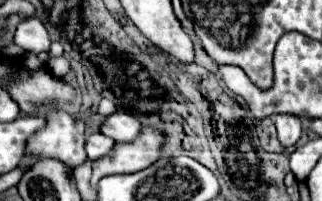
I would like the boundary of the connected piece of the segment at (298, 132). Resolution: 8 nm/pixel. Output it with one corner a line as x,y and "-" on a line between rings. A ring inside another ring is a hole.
276,114
276,116
272,116
272,122
278,128
278,140
280,140
282,148
296,146
296,142
302,136
302,122
300,122
300,118
296,118
292,114

